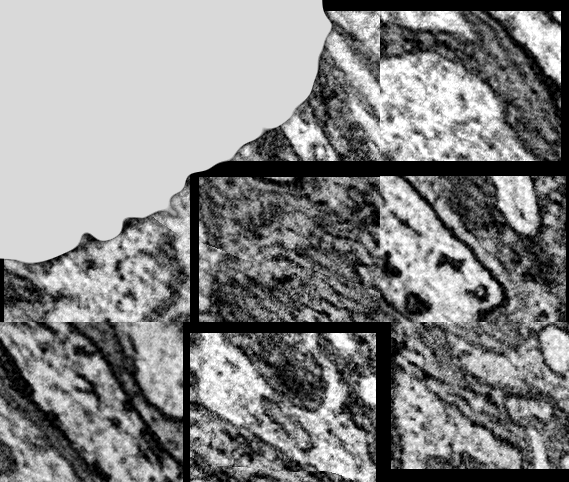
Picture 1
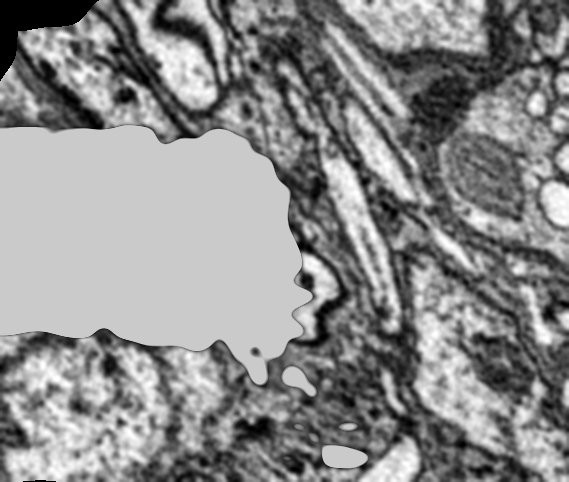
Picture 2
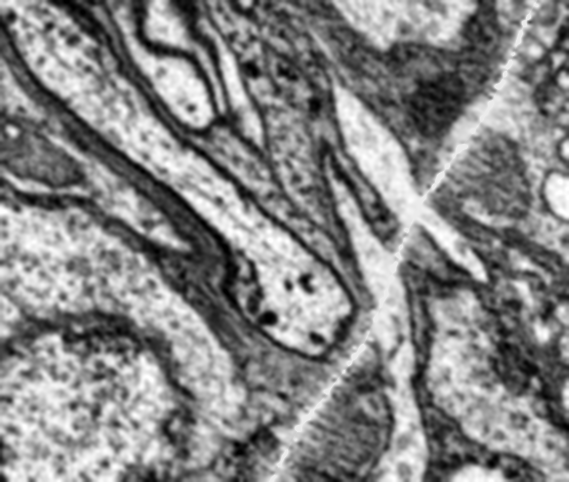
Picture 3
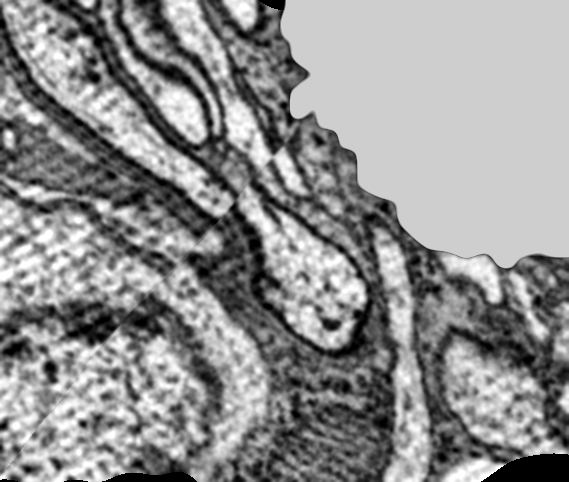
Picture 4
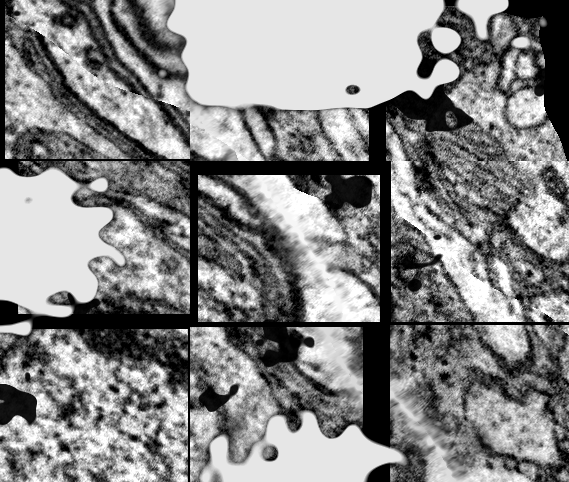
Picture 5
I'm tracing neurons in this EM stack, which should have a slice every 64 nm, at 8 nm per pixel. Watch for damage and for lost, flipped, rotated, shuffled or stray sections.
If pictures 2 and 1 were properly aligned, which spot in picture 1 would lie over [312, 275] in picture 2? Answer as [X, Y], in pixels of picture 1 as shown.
[486, 287]

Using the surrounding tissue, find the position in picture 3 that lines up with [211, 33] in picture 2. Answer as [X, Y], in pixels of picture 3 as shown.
[208, 38]

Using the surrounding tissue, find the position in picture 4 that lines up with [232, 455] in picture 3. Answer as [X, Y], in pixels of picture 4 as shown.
[241, 440]

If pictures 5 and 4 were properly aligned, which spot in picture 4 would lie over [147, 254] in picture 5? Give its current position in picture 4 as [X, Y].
[105, 254]

